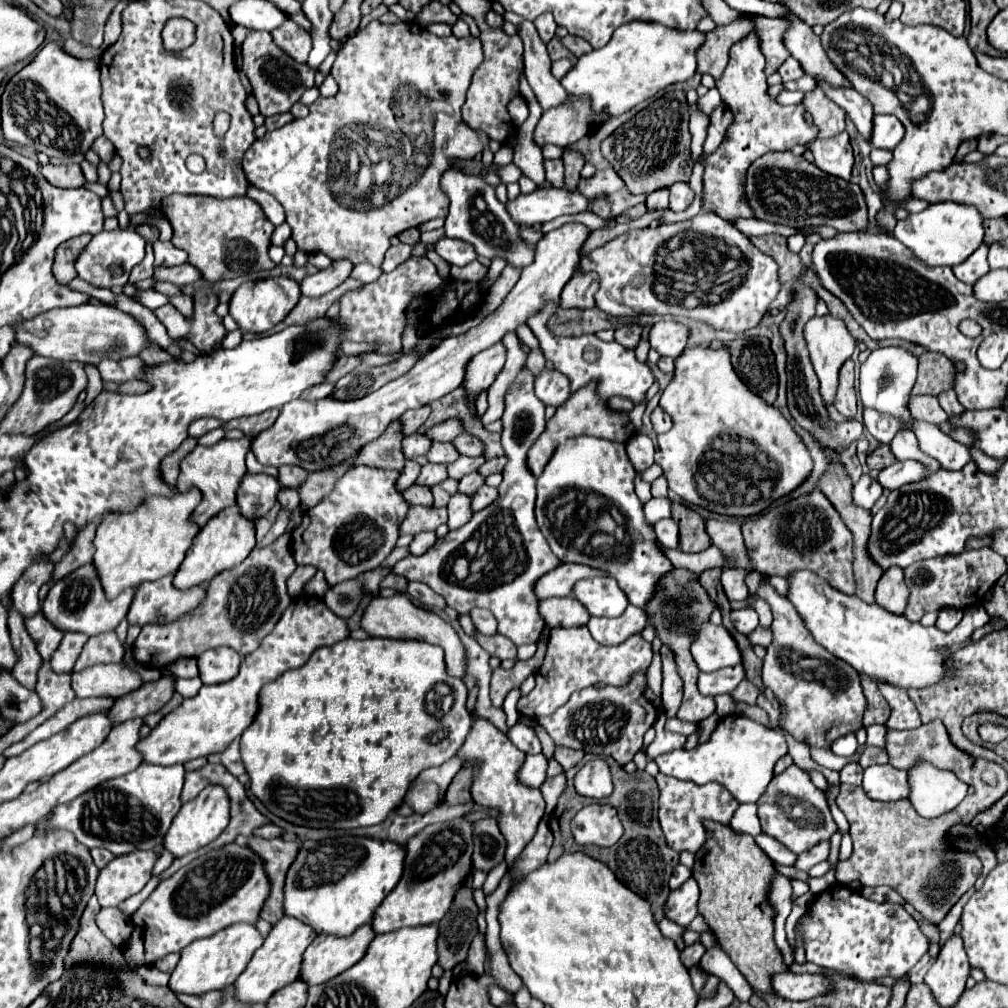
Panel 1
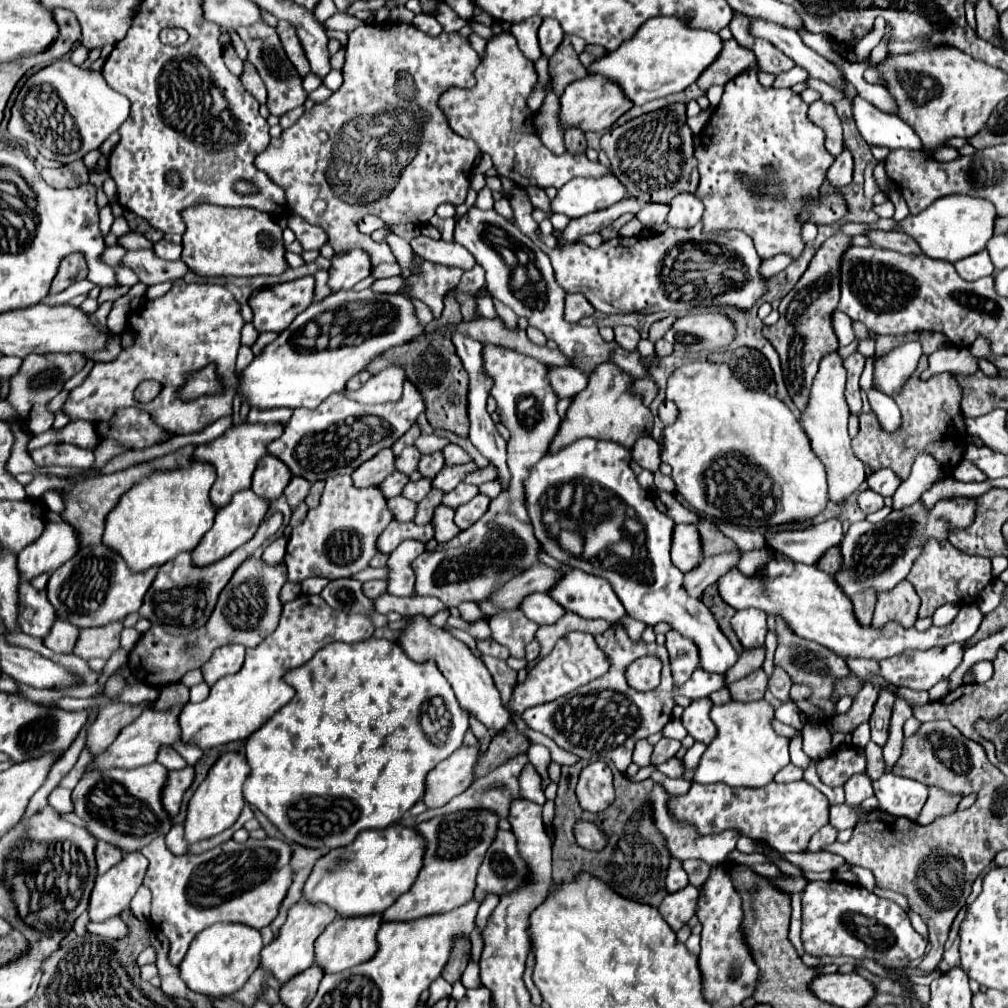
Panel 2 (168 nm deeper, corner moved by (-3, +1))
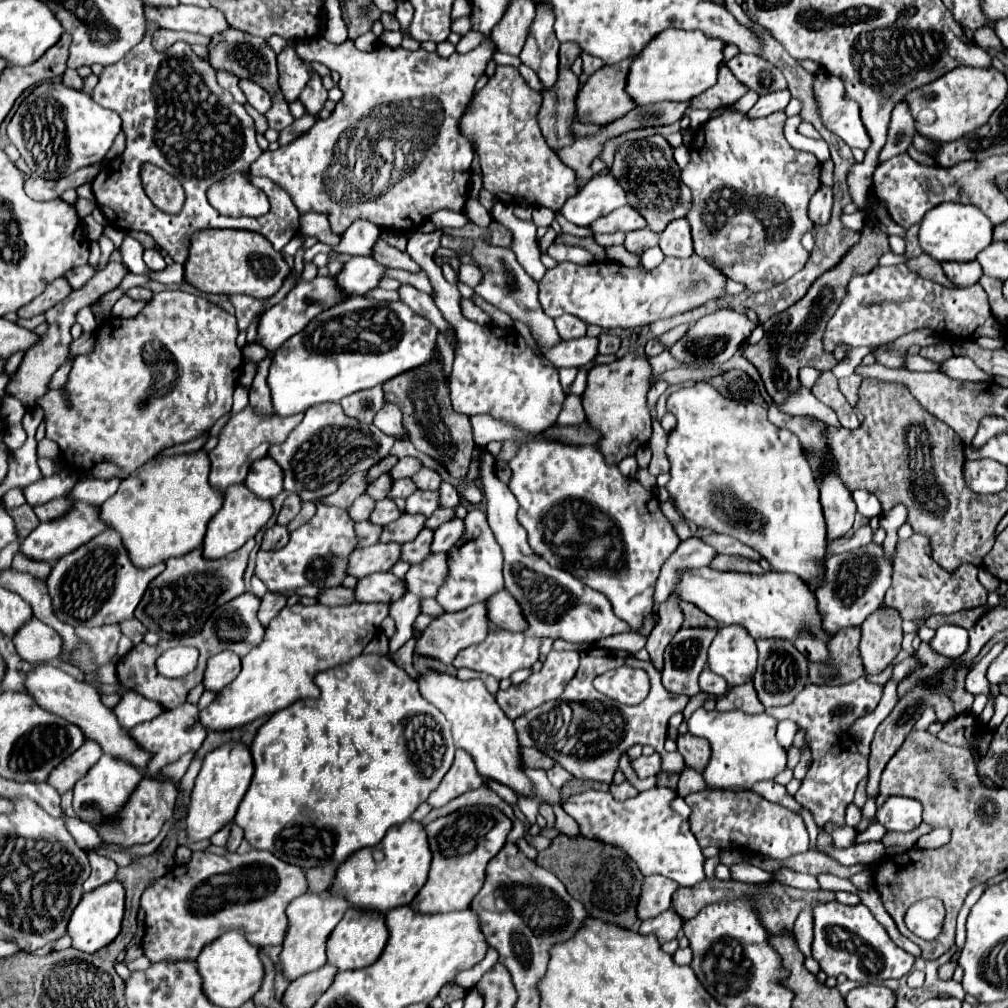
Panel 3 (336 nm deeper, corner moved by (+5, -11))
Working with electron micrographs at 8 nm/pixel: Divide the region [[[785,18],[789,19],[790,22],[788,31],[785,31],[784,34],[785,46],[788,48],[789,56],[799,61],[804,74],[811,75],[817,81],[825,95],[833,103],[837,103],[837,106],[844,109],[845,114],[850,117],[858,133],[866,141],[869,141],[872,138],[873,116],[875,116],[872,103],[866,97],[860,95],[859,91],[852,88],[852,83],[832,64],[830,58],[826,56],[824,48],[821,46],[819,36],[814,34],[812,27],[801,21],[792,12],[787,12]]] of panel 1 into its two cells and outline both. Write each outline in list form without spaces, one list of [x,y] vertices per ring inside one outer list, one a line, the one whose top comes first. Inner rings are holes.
[[[787,12],[785,18],[790,22],[788,31],[784,34],[785,46],[789,56],[799,61],[804,74],[811,75],[817,84],[823,81],[831,84],[832,88],[852,88],[852,83],[826,56],[819,36],[814,34],[812,27],[792,12]]]
[[[823,81],[819,83],[819,87],[833,103],[844,109],[858,133],[869,141],[872,138],[873,116],[875,116],[872,103],[854,88],[832,88],[831,84]]]

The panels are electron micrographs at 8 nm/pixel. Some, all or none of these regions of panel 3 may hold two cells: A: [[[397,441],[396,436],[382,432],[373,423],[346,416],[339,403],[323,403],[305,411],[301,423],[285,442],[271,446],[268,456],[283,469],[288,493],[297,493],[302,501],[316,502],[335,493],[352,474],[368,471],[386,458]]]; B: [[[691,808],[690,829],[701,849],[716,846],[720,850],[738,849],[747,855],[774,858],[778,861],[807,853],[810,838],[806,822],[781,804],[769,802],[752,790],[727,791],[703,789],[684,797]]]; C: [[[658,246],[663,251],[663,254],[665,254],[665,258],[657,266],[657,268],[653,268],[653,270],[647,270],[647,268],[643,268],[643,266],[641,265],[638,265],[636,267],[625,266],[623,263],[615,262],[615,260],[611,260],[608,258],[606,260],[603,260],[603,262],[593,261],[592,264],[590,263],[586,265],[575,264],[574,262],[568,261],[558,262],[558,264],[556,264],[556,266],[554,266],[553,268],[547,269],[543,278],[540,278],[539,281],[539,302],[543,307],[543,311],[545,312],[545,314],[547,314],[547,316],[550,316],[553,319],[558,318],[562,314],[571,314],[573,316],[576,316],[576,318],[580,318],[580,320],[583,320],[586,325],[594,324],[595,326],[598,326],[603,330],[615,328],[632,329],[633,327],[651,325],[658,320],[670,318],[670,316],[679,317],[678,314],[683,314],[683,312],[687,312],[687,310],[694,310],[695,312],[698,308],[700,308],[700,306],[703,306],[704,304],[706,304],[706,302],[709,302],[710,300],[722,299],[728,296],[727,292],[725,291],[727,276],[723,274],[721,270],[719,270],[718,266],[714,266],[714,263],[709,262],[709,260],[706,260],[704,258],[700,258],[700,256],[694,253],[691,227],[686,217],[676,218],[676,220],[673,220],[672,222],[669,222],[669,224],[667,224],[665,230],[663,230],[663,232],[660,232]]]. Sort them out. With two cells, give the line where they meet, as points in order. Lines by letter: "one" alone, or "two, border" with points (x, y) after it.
A: one
B: one
C: two, border (694, 253), (686, 257), (665, 255)

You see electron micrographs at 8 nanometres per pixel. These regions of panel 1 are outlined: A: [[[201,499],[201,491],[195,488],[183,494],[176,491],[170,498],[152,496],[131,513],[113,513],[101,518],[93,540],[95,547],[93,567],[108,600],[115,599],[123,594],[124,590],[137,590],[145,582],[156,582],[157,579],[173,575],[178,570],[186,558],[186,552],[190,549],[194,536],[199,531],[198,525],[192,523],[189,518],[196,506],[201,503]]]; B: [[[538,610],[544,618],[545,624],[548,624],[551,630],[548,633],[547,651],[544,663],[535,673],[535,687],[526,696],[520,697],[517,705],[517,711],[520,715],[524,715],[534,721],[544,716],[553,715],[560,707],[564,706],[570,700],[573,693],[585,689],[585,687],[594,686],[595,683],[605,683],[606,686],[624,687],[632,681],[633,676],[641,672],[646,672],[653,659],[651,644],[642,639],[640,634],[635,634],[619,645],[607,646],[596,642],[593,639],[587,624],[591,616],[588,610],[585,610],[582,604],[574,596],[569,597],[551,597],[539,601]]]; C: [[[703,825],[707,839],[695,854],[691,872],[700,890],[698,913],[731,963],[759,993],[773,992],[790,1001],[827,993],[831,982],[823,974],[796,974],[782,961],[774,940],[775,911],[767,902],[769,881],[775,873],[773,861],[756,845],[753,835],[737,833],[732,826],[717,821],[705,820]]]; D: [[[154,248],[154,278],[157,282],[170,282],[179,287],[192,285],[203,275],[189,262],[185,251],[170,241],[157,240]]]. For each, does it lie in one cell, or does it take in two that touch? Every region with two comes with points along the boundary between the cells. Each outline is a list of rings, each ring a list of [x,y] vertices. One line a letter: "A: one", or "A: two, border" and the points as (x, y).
A: one
B: two, border (586, 626), (553, 626), (551, 628)
C: two, border (789, 970), (776, 972), (770, 978), (773, 991)
D: two, border (187, 262), (175, 266), (155, 267)

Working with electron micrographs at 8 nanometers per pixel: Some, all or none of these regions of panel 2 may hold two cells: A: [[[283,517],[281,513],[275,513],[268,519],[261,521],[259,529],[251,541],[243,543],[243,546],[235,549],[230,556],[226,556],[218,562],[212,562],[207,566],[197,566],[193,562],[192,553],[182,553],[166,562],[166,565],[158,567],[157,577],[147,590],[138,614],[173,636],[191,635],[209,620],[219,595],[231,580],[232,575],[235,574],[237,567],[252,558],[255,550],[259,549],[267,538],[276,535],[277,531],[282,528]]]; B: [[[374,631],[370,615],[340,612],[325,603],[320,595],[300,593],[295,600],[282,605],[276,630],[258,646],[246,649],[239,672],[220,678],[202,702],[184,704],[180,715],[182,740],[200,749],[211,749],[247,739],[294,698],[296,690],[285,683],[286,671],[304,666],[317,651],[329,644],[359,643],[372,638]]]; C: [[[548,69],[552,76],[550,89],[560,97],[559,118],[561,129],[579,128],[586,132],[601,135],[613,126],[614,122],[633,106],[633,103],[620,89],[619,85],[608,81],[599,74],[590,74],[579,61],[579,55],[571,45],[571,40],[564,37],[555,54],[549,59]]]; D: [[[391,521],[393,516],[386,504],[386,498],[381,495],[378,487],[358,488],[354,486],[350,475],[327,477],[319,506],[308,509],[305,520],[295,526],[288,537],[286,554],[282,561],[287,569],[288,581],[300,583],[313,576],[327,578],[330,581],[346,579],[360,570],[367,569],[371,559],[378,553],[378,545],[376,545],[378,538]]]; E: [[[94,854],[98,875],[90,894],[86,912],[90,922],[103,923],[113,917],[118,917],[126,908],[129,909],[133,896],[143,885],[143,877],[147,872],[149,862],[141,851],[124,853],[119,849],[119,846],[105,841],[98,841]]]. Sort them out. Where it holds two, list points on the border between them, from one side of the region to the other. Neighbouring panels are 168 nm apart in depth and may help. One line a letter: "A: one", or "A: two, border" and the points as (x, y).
A: one
B: one
C: two, border (588, 73), (573, 80), (560, 96)
D: one
E: two, border (124, 853), (117, 863), (104, 873), (98, 875)

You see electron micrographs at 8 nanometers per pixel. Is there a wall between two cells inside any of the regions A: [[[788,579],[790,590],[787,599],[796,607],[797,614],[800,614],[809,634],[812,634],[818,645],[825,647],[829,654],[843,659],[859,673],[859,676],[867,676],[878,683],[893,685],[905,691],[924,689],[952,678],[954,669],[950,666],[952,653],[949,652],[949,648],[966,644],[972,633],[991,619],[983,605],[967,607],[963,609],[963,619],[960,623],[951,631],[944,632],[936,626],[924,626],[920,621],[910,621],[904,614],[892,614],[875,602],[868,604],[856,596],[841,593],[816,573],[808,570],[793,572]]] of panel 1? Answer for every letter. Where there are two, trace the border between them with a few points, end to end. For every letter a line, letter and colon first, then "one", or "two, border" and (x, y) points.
A: one

